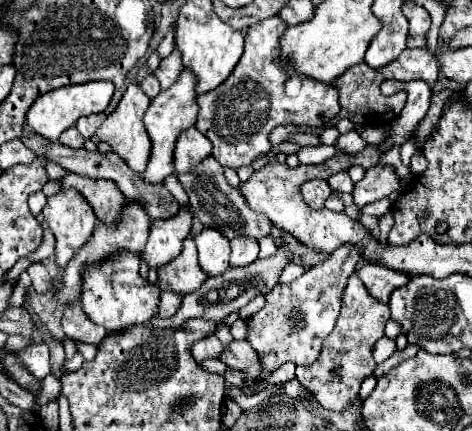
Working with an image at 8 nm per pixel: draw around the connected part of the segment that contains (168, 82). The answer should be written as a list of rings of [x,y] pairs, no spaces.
[[[172,51],[172,55],[170,57],[166,57],[166,59],[162,59],[160,61],[160,67],[156,69],[156,77],[158,77],[158,81],[160,81],[160,85],[162,85],[162,89],[170,89],[176,81],[178,81],[178,77],[180,77],[180,73],[182,73],[182,65],[180,65],[180,53],[176,53],[176,51]]]

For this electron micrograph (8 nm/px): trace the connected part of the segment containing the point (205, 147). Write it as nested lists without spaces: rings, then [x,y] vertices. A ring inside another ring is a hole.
[[[190,127],[178,137],[174,147],[176,173],[186,173],[188,169],[196,167],[202,159],[206,159],[210,153],[212,153],[212,143],[196,127]]]

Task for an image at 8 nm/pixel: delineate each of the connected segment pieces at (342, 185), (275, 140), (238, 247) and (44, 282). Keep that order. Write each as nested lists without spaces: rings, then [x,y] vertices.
[[[340,171],[340,173],[332,175],[328,179],[328,183],[330,183],[330,187],[334,191],[340,191],[340,193],[352,193],[352,189],[354,189],[354,183],[352,183],[352,179],[350,179],[350,175],[346,171]]]
[[[280,125],[280,127],[276,127],[276,129],[270,133],[270,141],[272,141],[272,145],[280,145],[280,143],[284,143],[290,131],[298,131],[298,127],[292,127],[292,125]]]
[[[236,237],[230,241],[230,245],[232,245],[232,253],[230,253],[232,267],[250,265],[258,257],[258,241],[252,237]]]
[[[32,263],[28,267],[28,275],[32,279],[32,287],[36,293],[44,295],[44,293],[50,293],[52,291],[52,281],[50,281],[50,275],[46,271],[46,267],[42,263]]]

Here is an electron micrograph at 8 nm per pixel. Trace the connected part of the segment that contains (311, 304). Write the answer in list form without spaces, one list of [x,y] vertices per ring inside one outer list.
[[[344,243],[328,257],[328,261],[312,267],[290,285],[276,285],[266,295],[266,305],[248,319],[248,343],[256,349],[264,369],[270,369],[268,373],[286,361],[294,361],[296,365],[308,365],[316,361],[322,349],[322,341],[328,337],[336,323],[344,285],[356,271],[358,261],[360,247]]]

